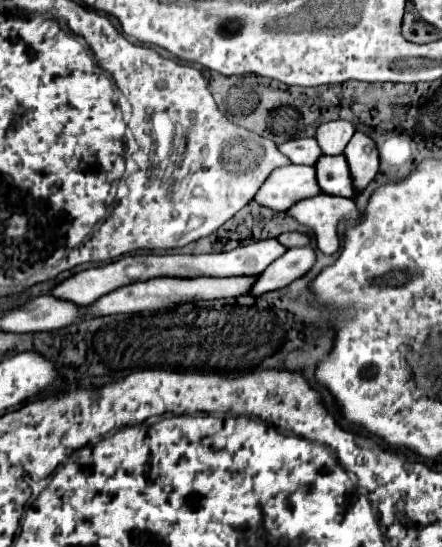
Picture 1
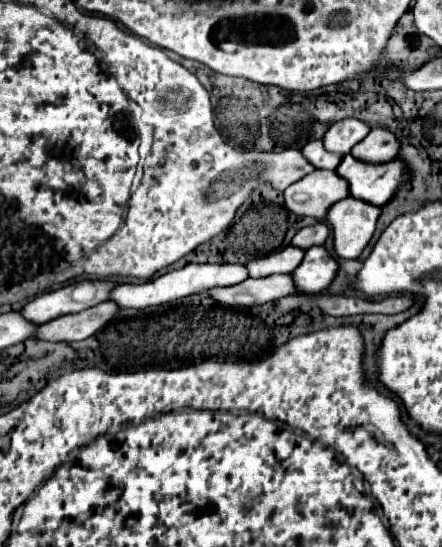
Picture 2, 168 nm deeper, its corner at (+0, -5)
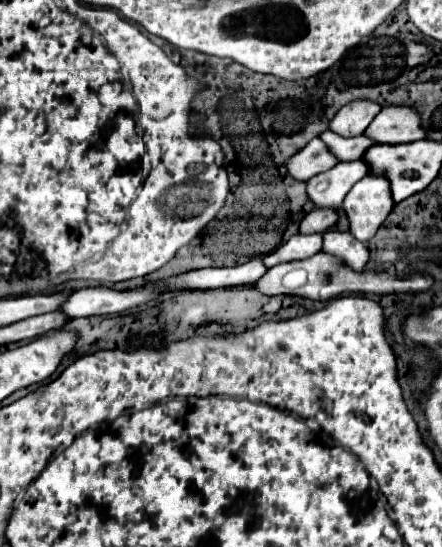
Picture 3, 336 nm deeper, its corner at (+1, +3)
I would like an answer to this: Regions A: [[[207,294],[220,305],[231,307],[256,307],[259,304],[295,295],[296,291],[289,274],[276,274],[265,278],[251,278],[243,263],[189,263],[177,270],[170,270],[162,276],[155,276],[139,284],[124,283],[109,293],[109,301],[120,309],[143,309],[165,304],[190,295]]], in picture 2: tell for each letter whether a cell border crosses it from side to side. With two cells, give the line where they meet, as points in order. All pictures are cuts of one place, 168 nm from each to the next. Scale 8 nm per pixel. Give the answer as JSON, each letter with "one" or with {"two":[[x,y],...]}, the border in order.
{"A":{"two":[[248,277],[232,285],[211,287],[205,293]]}}

